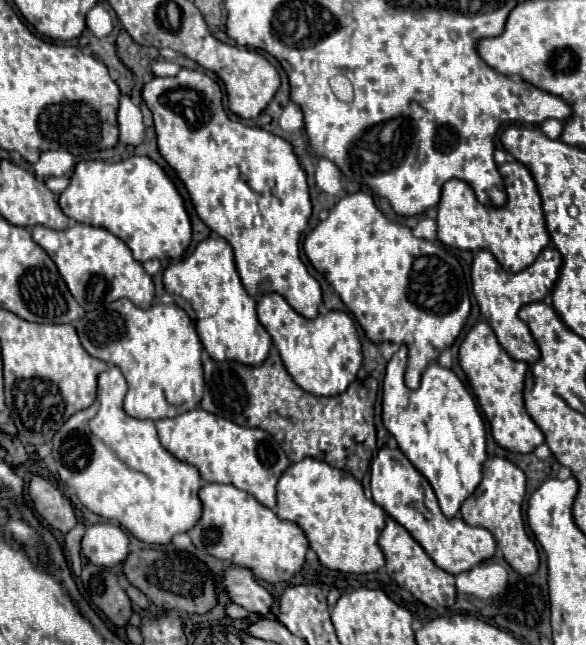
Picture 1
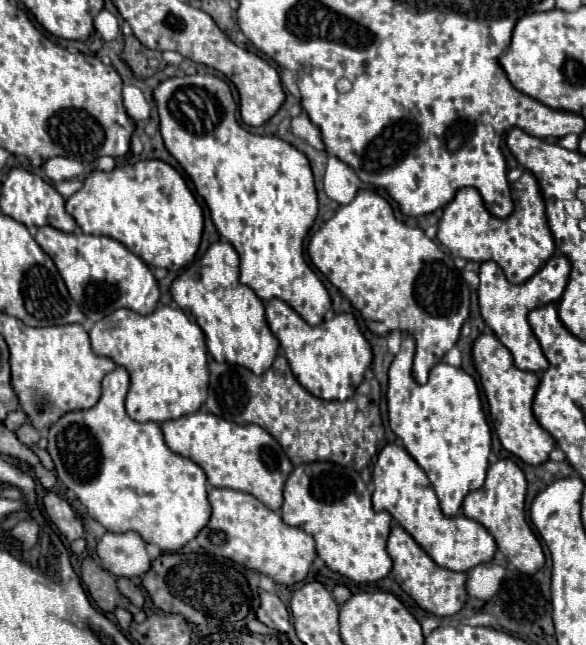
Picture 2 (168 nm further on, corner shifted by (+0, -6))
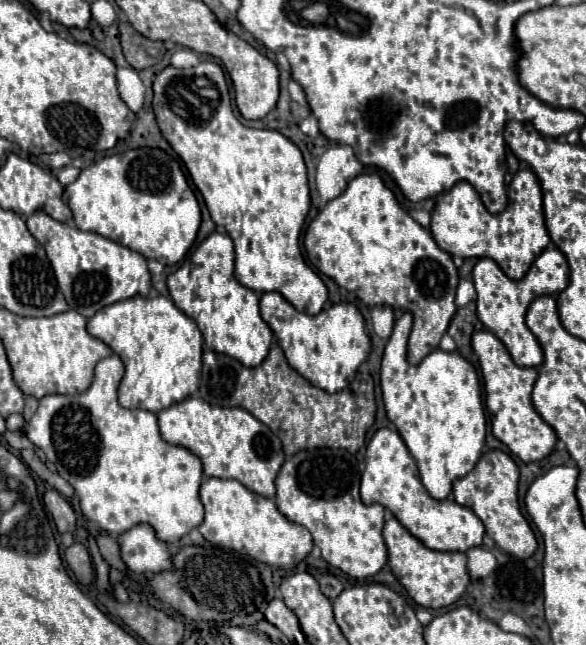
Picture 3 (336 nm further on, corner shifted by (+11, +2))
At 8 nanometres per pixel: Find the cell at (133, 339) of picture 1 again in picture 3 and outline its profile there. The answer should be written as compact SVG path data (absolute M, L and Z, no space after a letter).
M136 296L124 302L114 302L112 306L104 306L104 310L98 310L88 320L88 332L98 340L106 342L126 366L126 374L118 388L118 400L124 408L144 408L150 412L160 412L198 392L202 370L202 334L196 322L188 318L182 310L178 310L170 298Z

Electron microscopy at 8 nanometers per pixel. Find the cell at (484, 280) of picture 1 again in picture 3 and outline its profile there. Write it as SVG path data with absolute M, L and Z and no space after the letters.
M558 248L544 250L522 280L510 280L506 274L502 274L502 270L490 258L482 258L474 266L474 286L476 286L476 294L478 294L478 298L476 298L478 318L492 334L496 334L504 342L512 360L518 366L538 368L544 360L544 354L542 354L542 348L540 348L536 336L526 326L526 310L528 310L530 302L538 296L562 292L568 286L568 278L570 278L568 260L564 258L564 254Z

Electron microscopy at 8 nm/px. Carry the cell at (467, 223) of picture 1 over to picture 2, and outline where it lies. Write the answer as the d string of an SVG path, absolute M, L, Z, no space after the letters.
M523 172L511 188L515 191L515 210L507 218L487 214L475 188L461 188L443 210L437 240L451 252L451 256L475 262L495 260L511 284L523 284L551 258L555 252L555 242L545 218L545 202L535 176L531 172Z

